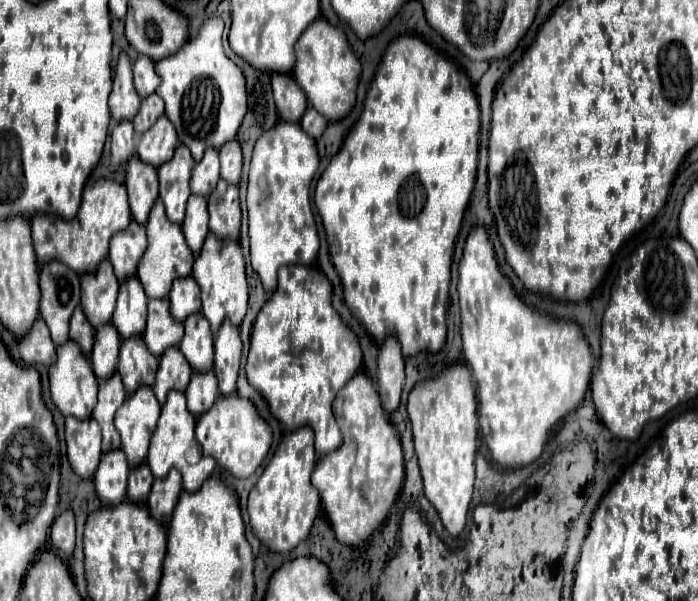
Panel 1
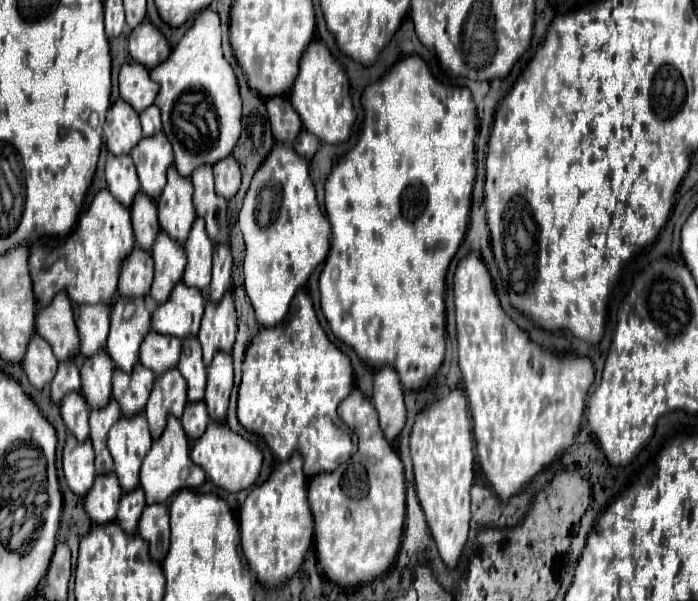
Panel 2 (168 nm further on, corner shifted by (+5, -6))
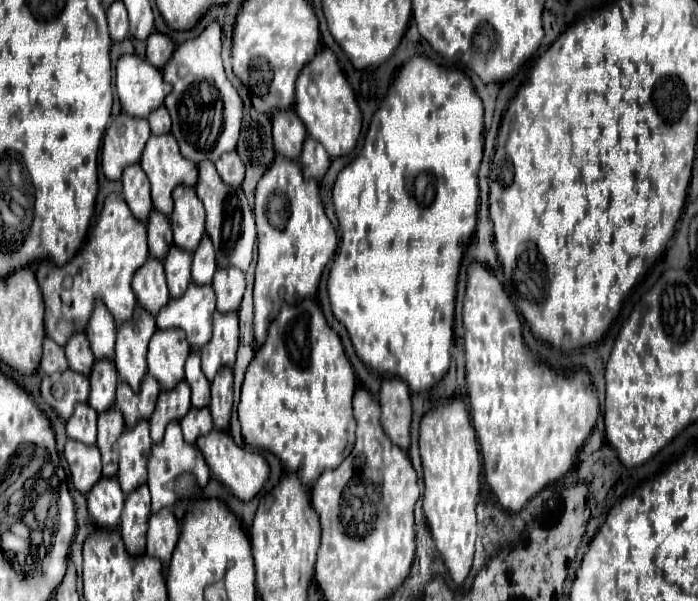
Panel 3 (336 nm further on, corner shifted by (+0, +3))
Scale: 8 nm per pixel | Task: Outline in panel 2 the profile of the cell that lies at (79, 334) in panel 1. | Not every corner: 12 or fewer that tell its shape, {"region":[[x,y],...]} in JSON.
{"region":[[62,362],[50,384],[60,406],[68,392],[80,392],[78,362]]}

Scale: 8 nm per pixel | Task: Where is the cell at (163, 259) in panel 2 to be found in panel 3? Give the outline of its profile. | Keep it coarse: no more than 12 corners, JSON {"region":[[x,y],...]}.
{"region":[[171,245],[163,265],[171,297],[191,283],[191,253]]}

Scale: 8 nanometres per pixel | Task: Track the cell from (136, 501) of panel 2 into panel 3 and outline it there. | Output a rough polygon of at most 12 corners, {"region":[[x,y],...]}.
{"region":[[149,489],[127,495],[121,525],[127,553],[145,553]]}

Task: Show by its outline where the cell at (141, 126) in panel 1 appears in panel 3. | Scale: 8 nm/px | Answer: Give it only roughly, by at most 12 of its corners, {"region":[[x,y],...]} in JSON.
{"region":[[165,107],[147,117],[153,135],[169,133],[171,119]]}

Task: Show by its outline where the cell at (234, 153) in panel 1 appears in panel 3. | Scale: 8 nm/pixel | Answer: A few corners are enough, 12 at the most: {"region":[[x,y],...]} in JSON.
{"region":[[235,151],[215,161],[221,179],[239,187],[245,169]]}

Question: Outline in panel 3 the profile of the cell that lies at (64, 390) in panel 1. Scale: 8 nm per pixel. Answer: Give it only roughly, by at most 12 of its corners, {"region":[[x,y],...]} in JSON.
{"region":[[87,403],[75,405],[67,421],[69,439],[93,445],[97,411]]}

